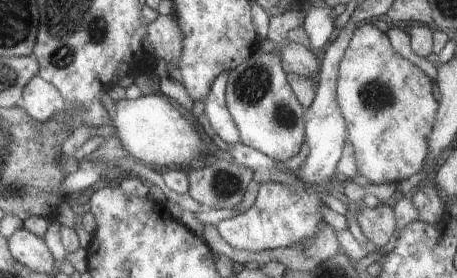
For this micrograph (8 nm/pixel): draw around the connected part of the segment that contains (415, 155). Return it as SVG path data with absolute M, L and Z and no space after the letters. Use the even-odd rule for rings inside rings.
M372 21L364 23L362 27L358 25L356 31L352 33L352 39L350 39L350 45L348 45L348 49L346 49L346 53L344 53L344 59L340 61L336 95L338 95L338 105L340 105L340 109L342 109L342 115L344 115L346 123L348 123L348 139L346 139L346 141L350 143L350 147L354 147L356 165L358 165L358 167L356 167L356 169L358 169L356 173L358 173L358 175L362 175L362 177L366 177L368 181L372 181L372 185L380 185L380 183L400 183L400 181L408 179L410 175L420 173L420 171L424 169L424 165L426 165L426 161L428 161L428 151L430 151L430 143L426 141L426 139L428 139L428 131L434 129L434 123L436 123L436 117L438 117L438 113L436 113L436 99L432 97L432 81L424 75L424 71L420 71L420 67L412 65L412 63L406 61L400 53L396 53L396 51L392 49L392 45L390 45L388 35L382 33L378 27L374 27Z

